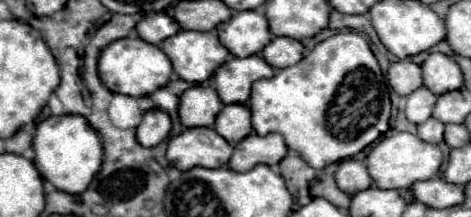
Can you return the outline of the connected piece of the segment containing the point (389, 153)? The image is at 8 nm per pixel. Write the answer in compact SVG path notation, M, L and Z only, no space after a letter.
M392 133L378 141L366 157L368 173L380 189L408 189L412 183L432 179L442 165L442 151L412 133Z

